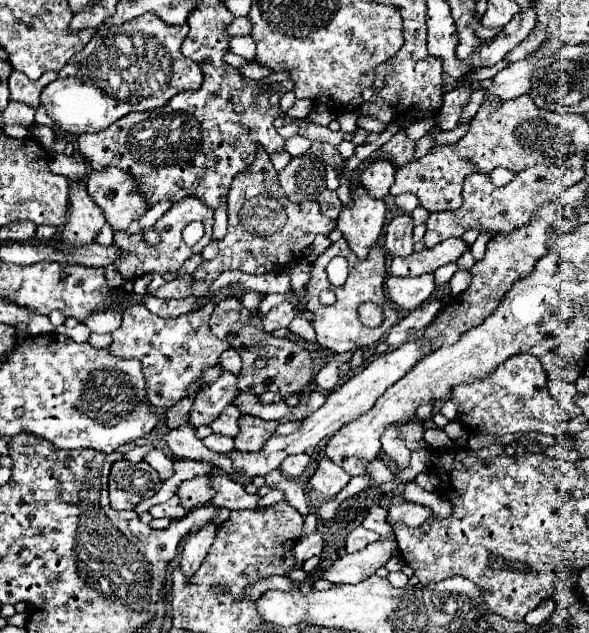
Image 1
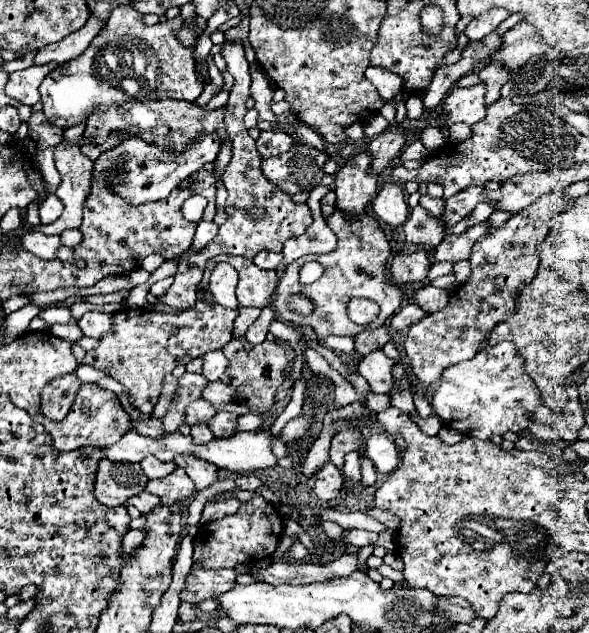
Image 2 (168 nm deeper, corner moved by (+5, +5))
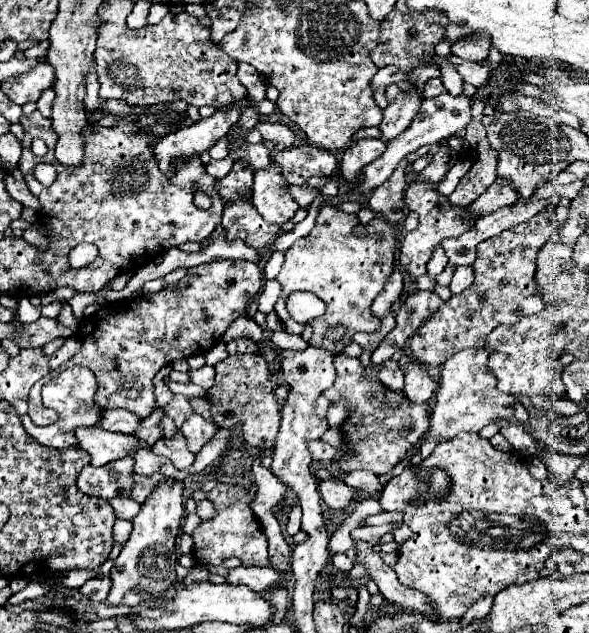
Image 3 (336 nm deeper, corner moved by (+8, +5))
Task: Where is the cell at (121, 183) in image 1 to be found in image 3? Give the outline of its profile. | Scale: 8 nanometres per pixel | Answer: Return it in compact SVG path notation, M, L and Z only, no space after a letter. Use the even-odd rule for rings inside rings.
M229 108L225 112L217 110L209 118L201 118L199 122L195 122L187 128L181 128L177 132L163 136L157 142L157 146L153 146L159 168L171 178L173 170L175 170L171 162L175 156L189 158L193 152L209 150L239 120L239 114L241 114L239 108Z

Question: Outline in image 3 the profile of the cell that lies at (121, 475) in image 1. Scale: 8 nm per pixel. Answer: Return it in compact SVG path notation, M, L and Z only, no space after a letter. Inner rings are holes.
M119 458L117 462L109 462L105 466L83 466L77 488L83 494L99 496L99 498L117 498L129 496L133 484L133 458Z

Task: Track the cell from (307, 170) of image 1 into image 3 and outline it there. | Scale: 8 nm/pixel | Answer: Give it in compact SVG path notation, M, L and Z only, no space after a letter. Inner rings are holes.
M311 144L275 152L273 162L281 164L283 178L289 184L305 184L311 176L331 176L337 168L337 160L329 150Z

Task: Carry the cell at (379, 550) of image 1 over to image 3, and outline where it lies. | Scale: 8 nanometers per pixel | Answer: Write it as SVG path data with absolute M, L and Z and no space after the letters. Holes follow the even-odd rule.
M239 566L239 568L231 568L229 574L225 576L225 580L233 586L245 584L245 586L251 586L251 590L257 590L257 592L269 592L273 586L277 586L281 582L281 572L273 570L271 566L267 566L267 568Z

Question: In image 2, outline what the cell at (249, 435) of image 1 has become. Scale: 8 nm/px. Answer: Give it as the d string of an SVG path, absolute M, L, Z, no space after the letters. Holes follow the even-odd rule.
M218 412L210 422L208 422L212 434L216 438L230 438L232 434L236 434L236 426L238 426L238 414L232 412Z

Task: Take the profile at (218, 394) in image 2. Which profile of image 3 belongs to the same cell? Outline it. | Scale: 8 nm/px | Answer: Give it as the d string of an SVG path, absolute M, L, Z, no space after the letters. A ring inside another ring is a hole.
M169 382L167 386L169 386L169 390L171 390L173 394L183 394L183 396L187 396L187 398L191 398L191 396L205 396L205 394L207 394L201 386L195 386L193 382L187 382L187 384Z

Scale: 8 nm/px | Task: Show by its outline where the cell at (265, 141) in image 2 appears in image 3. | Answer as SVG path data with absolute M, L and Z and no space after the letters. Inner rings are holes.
M259 122L255 126L265 140L273 140L275 144L285 144L291 146L295 142L295 134L291 132L291 128L287 128L285 124L271 124L271 122Z

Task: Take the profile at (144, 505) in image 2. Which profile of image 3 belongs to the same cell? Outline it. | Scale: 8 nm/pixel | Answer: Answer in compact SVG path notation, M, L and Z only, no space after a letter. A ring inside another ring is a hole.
M111 498L109 504L113 506L117 518L121 518L121 520L131 520L137 514L137 510L141 508L141 504L133 502L131 498Z

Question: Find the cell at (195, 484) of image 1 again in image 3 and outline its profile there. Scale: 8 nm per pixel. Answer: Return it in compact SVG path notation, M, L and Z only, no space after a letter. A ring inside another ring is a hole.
M133 474L133 476L135 476L135 478L133 478L131 498L133 498L135 502L145 502L145 500L147 500L147 496L151 494L153 486L157 486L161 480L165 480L161 474L153 474L153 476L149 476L149 478L139 476L139 474Z

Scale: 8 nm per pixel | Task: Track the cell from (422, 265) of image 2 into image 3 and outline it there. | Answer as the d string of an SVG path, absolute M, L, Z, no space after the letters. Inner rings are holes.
M411 182L409 188L405 190L405 204L409 206L409 210L419 214L419 226L417 226L417 230L413 230L405 236L405 240L401 244L399 264L413 278L419 278L421 274L425 274L425 266L431 260L435 246L439 246L445 238L461 236L463 230L473 226L475 218L471 216L469 206L453 206L453 204L449 204L447 196L439 196L437 184L433 184L433 182Z

